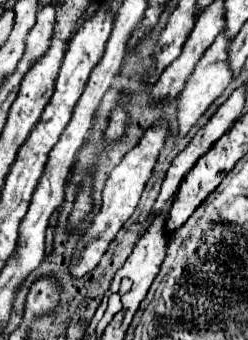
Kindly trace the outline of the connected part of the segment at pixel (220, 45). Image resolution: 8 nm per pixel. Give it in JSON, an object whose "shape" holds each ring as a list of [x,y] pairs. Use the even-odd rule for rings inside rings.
{"shape":[[[223,32],[217,36],[217,40],[211,44],[211,48],[207,48],[207,52],[203,54],[203,58],[197,62],[193,74],[189,76],[189,80],[185,82],[183,90],[179,92],[177,98],[177,122],[179,122],[179,132],[177,138],[183,138],[193,126],[195,122],[203,116],[203,112],[223,94],[223,90],[229,86],[231,82],[231,70],[227,68],[227,40],[223,40]]]}

